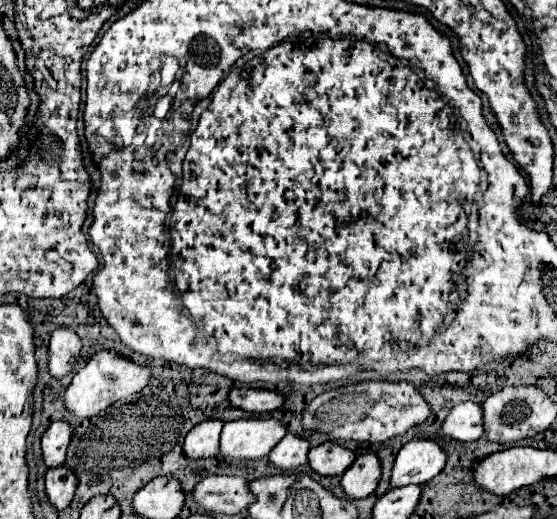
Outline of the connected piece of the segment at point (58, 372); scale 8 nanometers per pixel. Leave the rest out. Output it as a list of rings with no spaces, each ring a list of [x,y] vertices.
[[[57,328],[49,340],[49,374],[53,378],[63,378],[73,370],[79,358],[81,340],[69,328]]]

